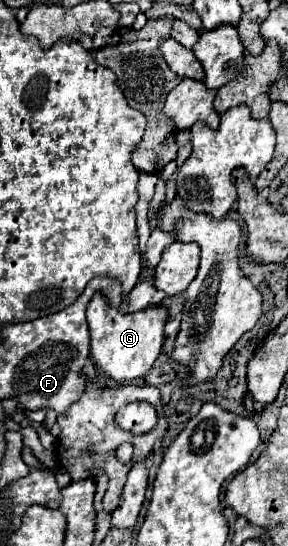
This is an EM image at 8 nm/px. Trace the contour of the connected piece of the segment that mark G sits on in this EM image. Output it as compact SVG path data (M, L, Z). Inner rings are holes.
M95 293L95 297L87 307L93 363L115 381L129 381L143 377L151 369L157 355L161 353L161 345L165 341L163 325L167 317L169 313L163 305L147 305L141 311L125 313L117 307L107 305L103 293Z

